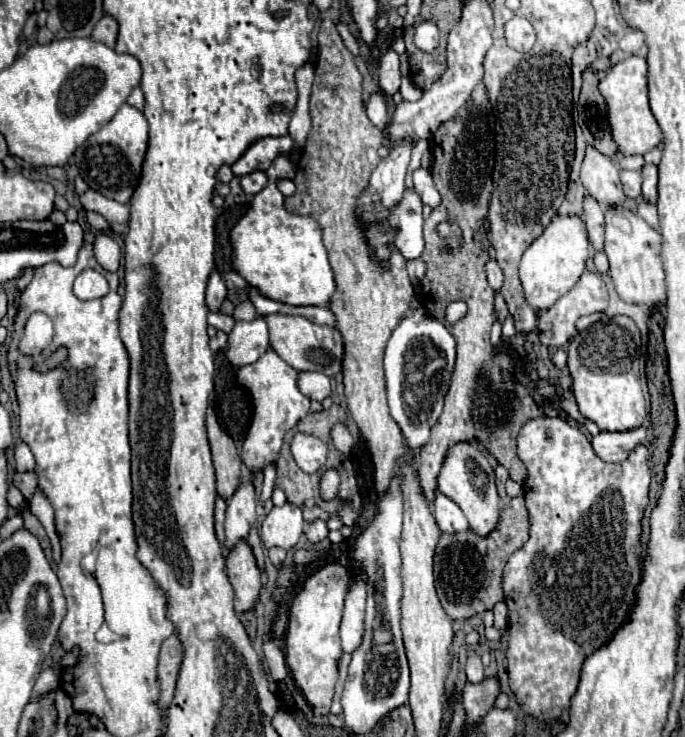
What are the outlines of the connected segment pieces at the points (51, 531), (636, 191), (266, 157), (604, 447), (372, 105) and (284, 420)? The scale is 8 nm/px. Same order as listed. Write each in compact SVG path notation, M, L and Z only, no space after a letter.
M36 489L32 499L28 501L28 505L30 505L30 511L42 521L42 525L44 525L44 529L46 529L50 541L52 541L54 561L60 561L60 541L58 541L56 529L54 529L54 509L52 509L50 501L46 499L46 495L40 489Z
M620 171L620 179L622 179L622 187L624 187L624 193L626 197L630 199L638 199L642 195L640 191L640 185L642 185L642 175L640 171Z
M288 135L276 139L262 137L246 149L246 153L232 165L232 171L238 177L248 175L252 171L266 171L278 153L290 153L292 149L294 149L294 141Z
M646 427L630 429L630 431L600 431L592 437L592 447L596 455L606 463L620 463L624 461L630 451L642 443L646 437Z
M372 95L372 97L370 97L370 101L368 101L368 105L366 105L366 113L368 113L370 121L372 121L380 131L384 131L384 127L386 127L386 123L388 123L388 111L386 111L386 105L384 105L384 101L382 101L380 95Z
M268 349L258 361L240 367L238 379L244 387L250 389L254 397L254 419L246 435L240 457L252 471L256 471L264 469L266 463L276 461L286 431L290 431L300 421L300 417L308 413L310 399L304 397L298 389L298 371L292 369L288 363L284 363L274 349Z

